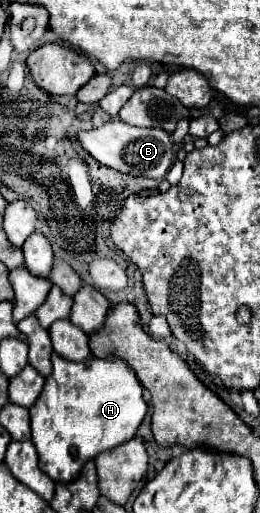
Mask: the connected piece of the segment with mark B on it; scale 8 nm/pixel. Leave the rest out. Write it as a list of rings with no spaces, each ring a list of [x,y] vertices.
[[[113,119],[113,121],[105,123],[103,127],[79,133],[77,139],[85,147],[85,151],[91,157],[95,157],[101,165],[107,165],[107,167],[121,171],[121,173],[163,179],[173,163],[171,137],[163,129],[141,129],[141,127],[127,125],[119,119]]]

